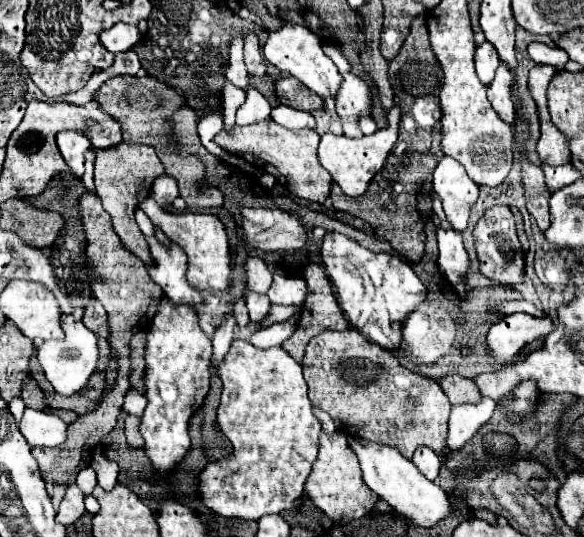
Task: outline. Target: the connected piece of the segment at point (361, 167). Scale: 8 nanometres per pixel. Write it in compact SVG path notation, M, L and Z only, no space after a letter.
M395 104L389 110L389 126L377 130L371 136L361 136L361 138L347 138L347 136L335 136L331 132L321 136L319 148L317 148L317 158L319 164L333 176L333 180L343 188L343 192L347 196L363 196L371 184L371 180L375 178L375 174L379 174L385 168L387 156L391 154L395 142L397 142L397 128L399 128L399 116L401 116L401 108L399 104Z

